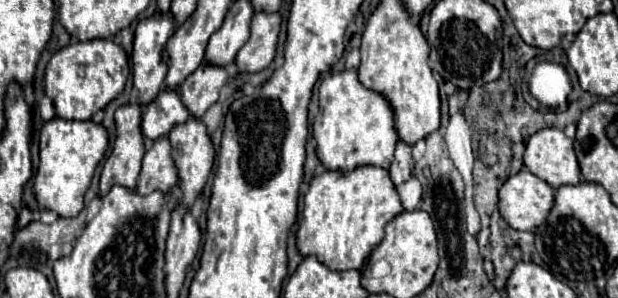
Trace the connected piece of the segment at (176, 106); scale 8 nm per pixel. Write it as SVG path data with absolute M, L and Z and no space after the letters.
M161 92L151 104L145 106L141 118L141 132L147 140L155 142L167 136L173 126L189 120L189 112L181 102L179 92Z

